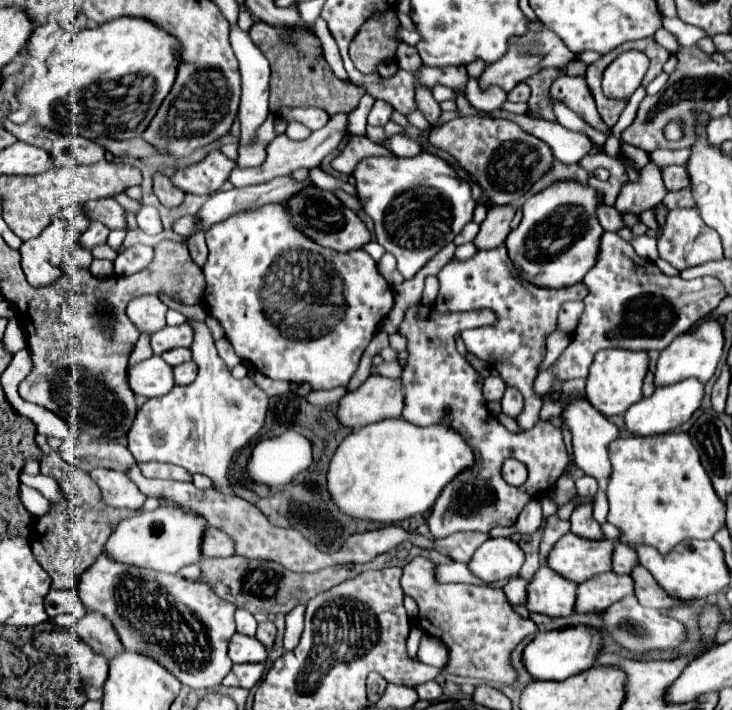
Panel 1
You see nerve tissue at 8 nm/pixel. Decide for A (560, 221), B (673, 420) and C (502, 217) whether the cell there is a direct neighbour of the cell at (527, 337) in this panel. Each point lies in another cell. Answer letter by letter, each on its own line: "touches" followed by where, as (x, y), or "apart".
A: touches (530, 281)
B: apart
C: touches (492, 247)

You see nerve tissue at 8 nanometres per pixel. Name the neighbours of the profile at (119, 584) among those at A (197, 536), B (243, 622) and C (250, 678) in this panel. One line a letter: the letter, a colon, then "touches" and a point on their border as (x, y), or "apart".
A: touches (136, 565)
B: touches (235, 627)
C: touches (240, 663)

